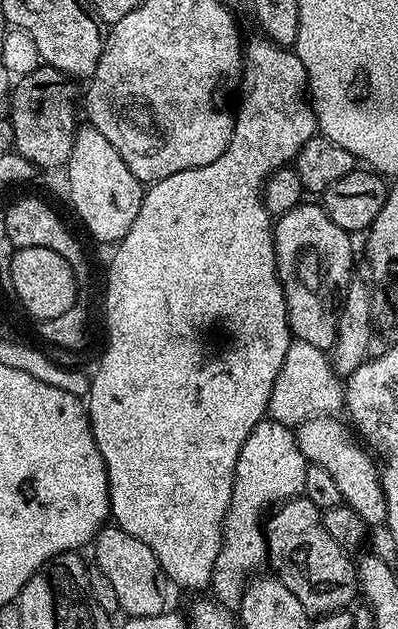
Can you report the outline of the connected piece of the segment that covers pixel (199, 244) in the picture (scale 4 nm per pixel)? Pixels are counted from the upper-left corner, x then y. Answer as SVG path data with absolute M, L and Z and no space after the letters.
M258 34L255 40L247 39L244 44L244 63L242 66L242 78L240 81L240 96L242 92L242 101L237 101L236 111L234 112L234 133L228 142L228 146L224 150L224 154L220 154L220 158L216 158L216 162L208 162L208 166L196 166L188 170L180 170L180 174L172 174L169 178L157 180L154 184L149 185L145 189L142 205L140 206L140 214L136 214L136 222L132 222L132 230L128 230L125 238L118 241L113 249L114 257L110 260L110 273L106 276L106 353L102 356L102 361L98 364L98 369L92 372L90 381L90 390L88 393L88 411L90 413L90 429L94 435L96 446L100 450L100 454L106 463L106 477L110 483L110 516L113 523L117 527L123 528L128 534L132 534L132 538L140 538L140 542L144 542L144 546L148 546L148 550L152 550L152 554L156 554L156 558L160 562L160 566L164 570L167 581L171 585L179 584L182 588L202 588L211 583L212 573L216 566L216 558L222 549L222 537L224 535L224 525L226 523L226 512L230 508L230 499L232 498L232 490L234 489L234 471L236 470L236 462L240 458L240 450L244 446L244 442L248 438L248 434L252 434L252 430L267 415L266 407L270 401L272 394L272 386L276 382L276 378L280 374L280 370L286 361L288 354L288 346L292 339L290 330L290 317L286 314L286 295L282 289L282 283L278 280L278 259L276 258L276 250L274 249L274 229L272 227L272 217L270 211L266 208L264 199L264 189L266 187L266 179L268 179L279 168L287 167L297 156L304 142L308 142L316 134L316 121L314 119L314 110L308 99L308 81L306 71L304 70L304 62L300 62L300 58L289 48L282 48L279 44L275 44L273 40L265 35Z

